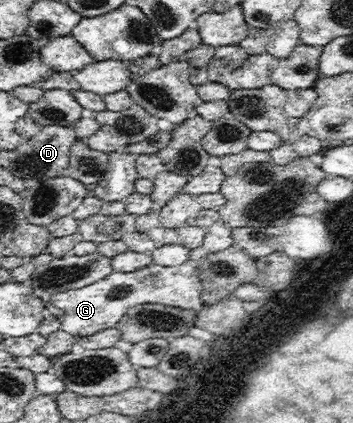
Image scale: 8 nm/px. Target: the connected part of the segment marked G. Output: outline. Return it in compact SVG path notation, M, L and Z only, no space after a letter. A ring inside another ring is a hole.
M220 218L207 229L202 245L191 249L188 260L181 265L155 266L155 276L153 276L153 263L133 272L112 271L109 276L89 286L53 294L49 301L64 310L60 329L77 338L91 336L103 328L115 327L132 306L148 303L175 306L198 313L205 305L202 300L202 282L198 276L199 264L209 253L221 252L234 243L232 228Z

